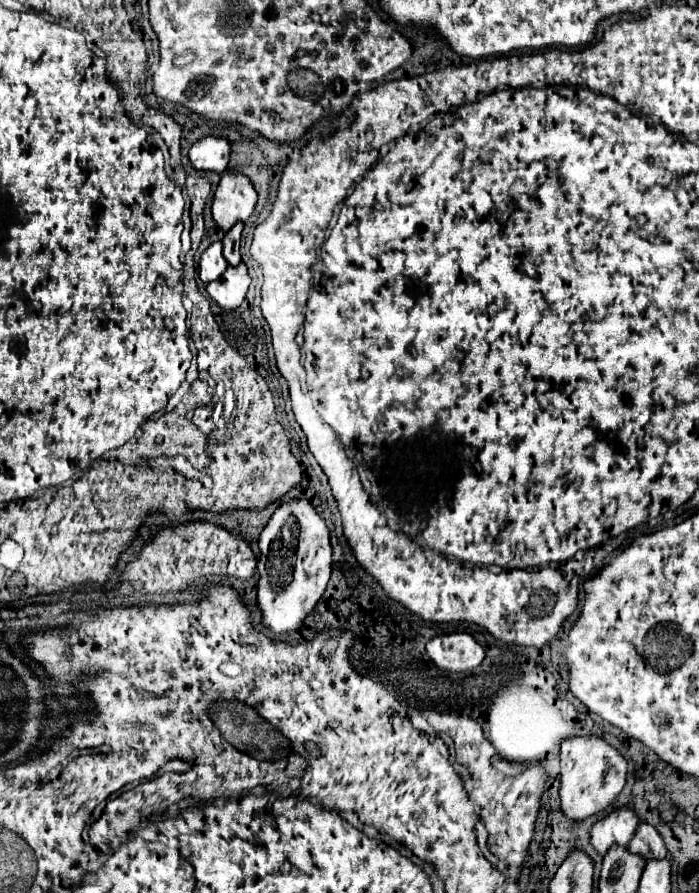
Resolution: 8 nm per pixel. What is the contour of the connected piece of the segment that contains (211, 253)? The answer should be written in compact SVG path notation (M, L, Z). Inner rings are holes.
M214 242L200 258L198 276L204 284L208 284L208 282L218 280L226 268L228 268L228 262L222 256L222 242Z

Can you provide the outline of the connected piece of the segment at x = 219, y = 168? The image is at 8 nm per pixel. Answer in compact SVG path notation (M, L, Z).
M202 138L192 144L188 152L190 164L198 172L216 172L222 174L228 166L230 144L224 138Z

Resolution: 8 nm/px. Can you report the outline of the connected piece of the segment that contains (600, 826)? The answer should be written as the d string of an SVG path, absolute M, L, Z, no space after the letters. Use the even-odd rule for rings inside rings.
M630 806L618 808L592 826L590 844L600 856L606 856L610 846L628 846L636 834L638 824L640 820Z

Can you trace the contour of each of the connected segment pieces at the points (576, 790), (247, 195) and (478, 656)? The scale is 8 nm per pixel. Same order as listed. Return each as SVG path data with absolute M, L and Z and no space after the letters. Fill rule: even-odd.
M598 736L564 740L560 762L560 810L568 820L582 822L598 812L604 812L626 784L626 760Z
M224 172L214 194L212 216L228 232L236 222L246 222L254 214L256 202L258 194L246 176Z
M466 632L436 636L426 644L426 652L440 670L448 672L468 672L484 660L482 646Z

